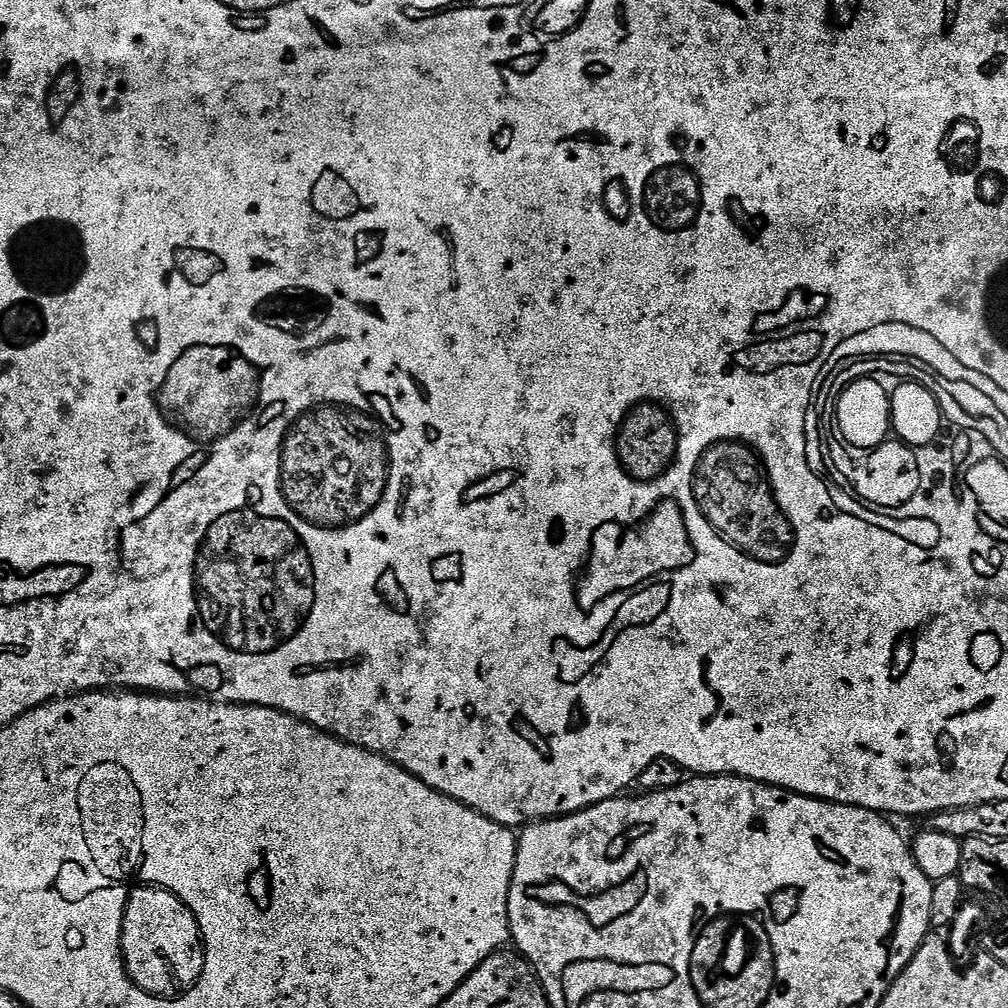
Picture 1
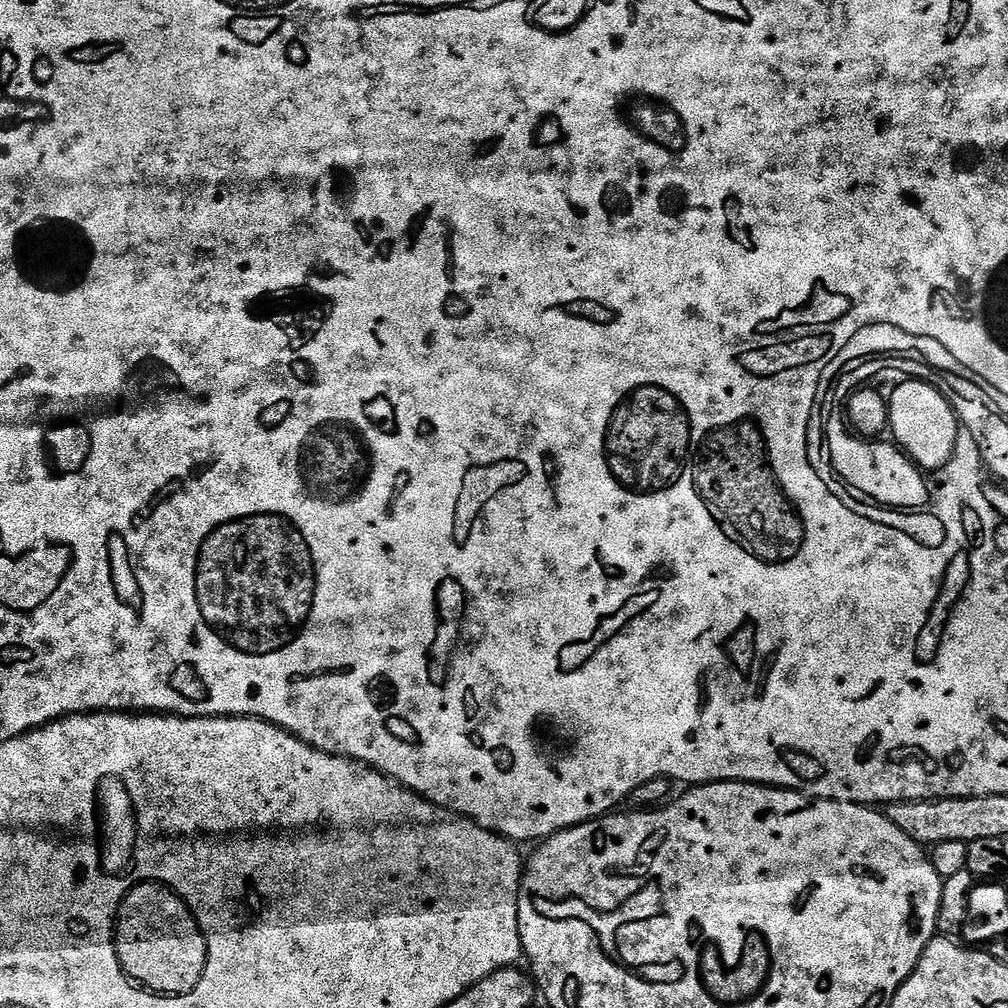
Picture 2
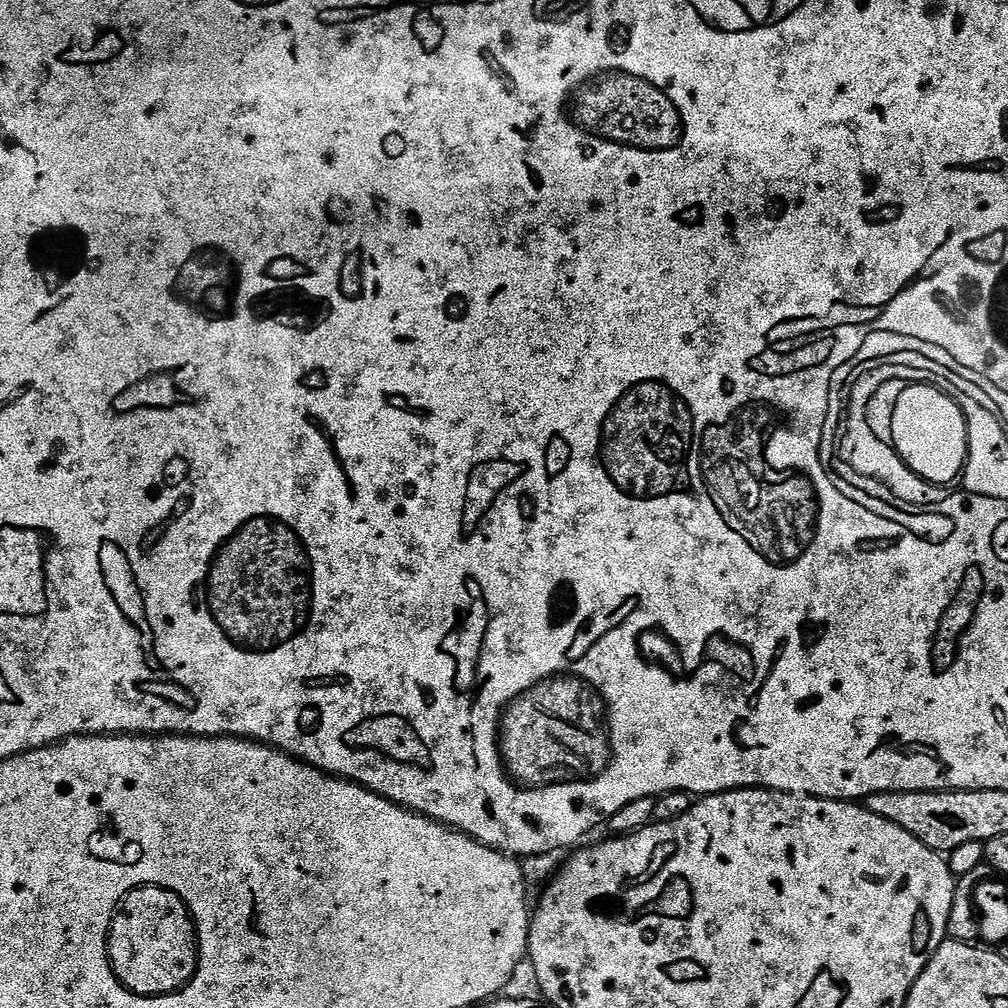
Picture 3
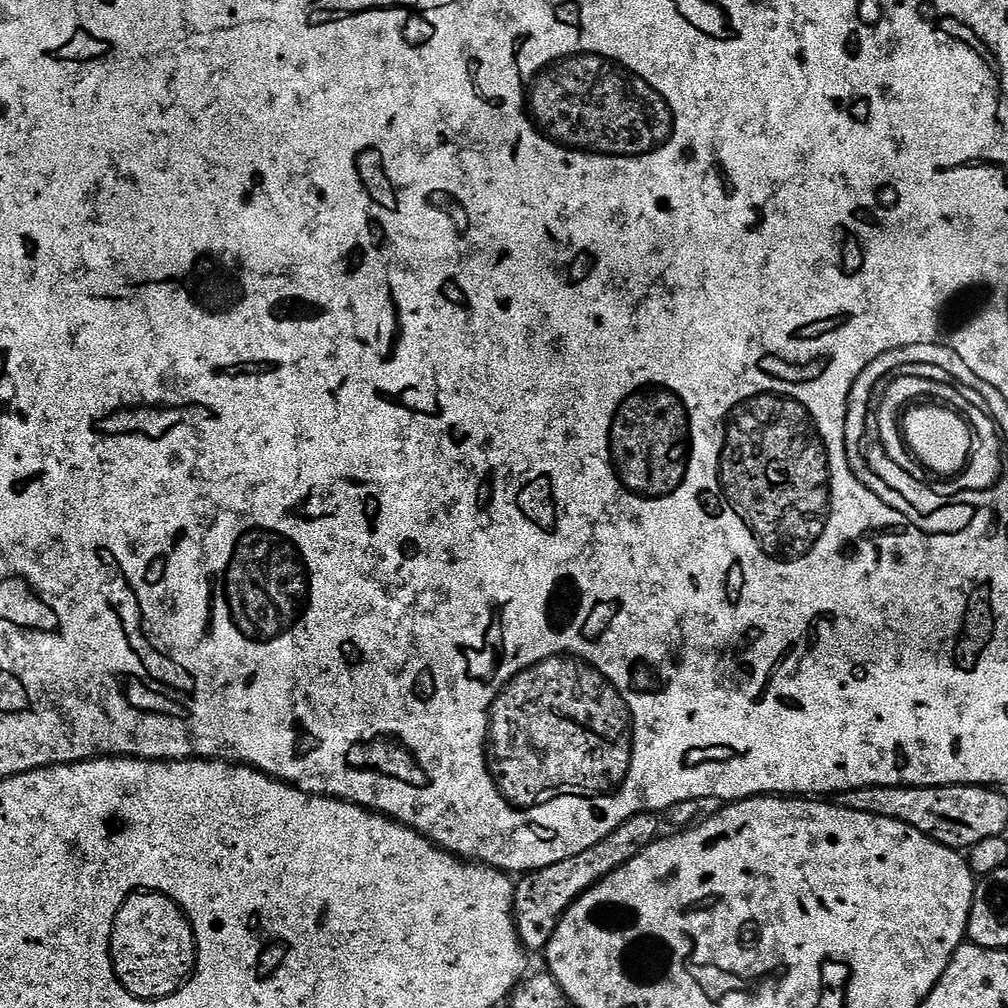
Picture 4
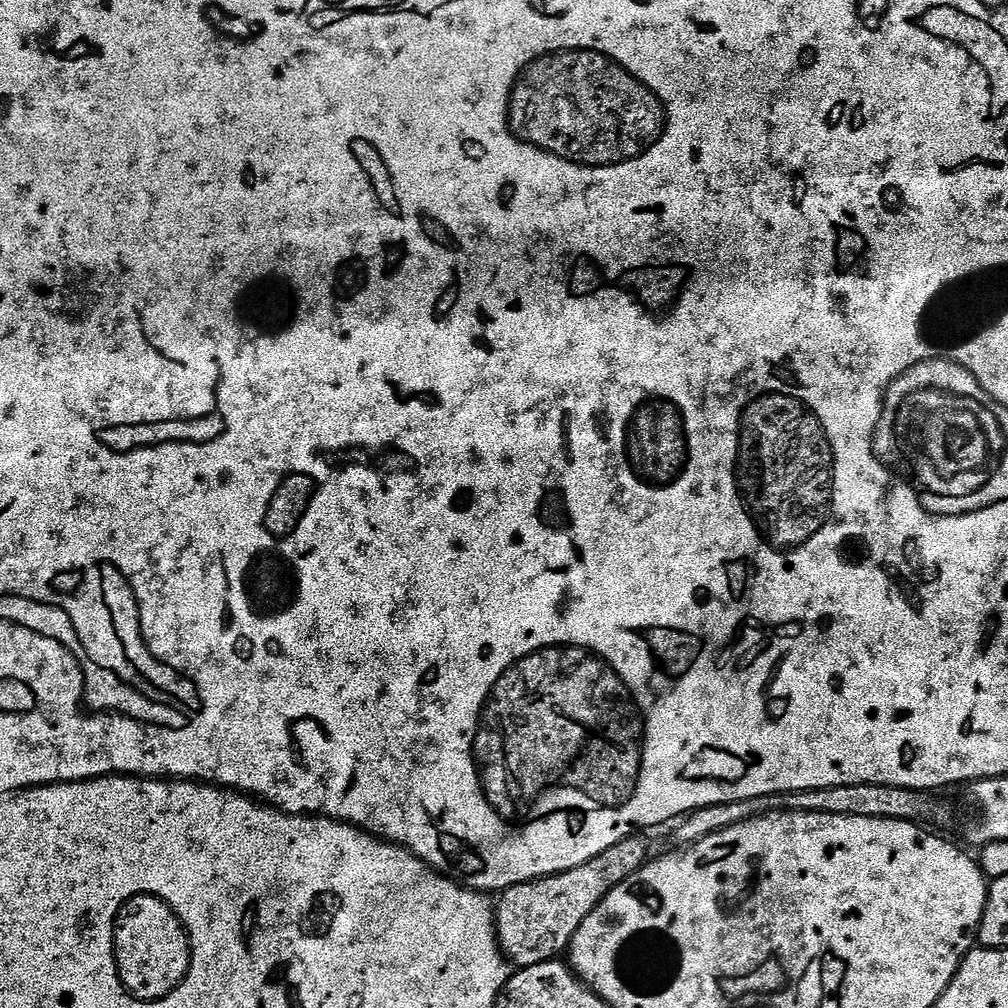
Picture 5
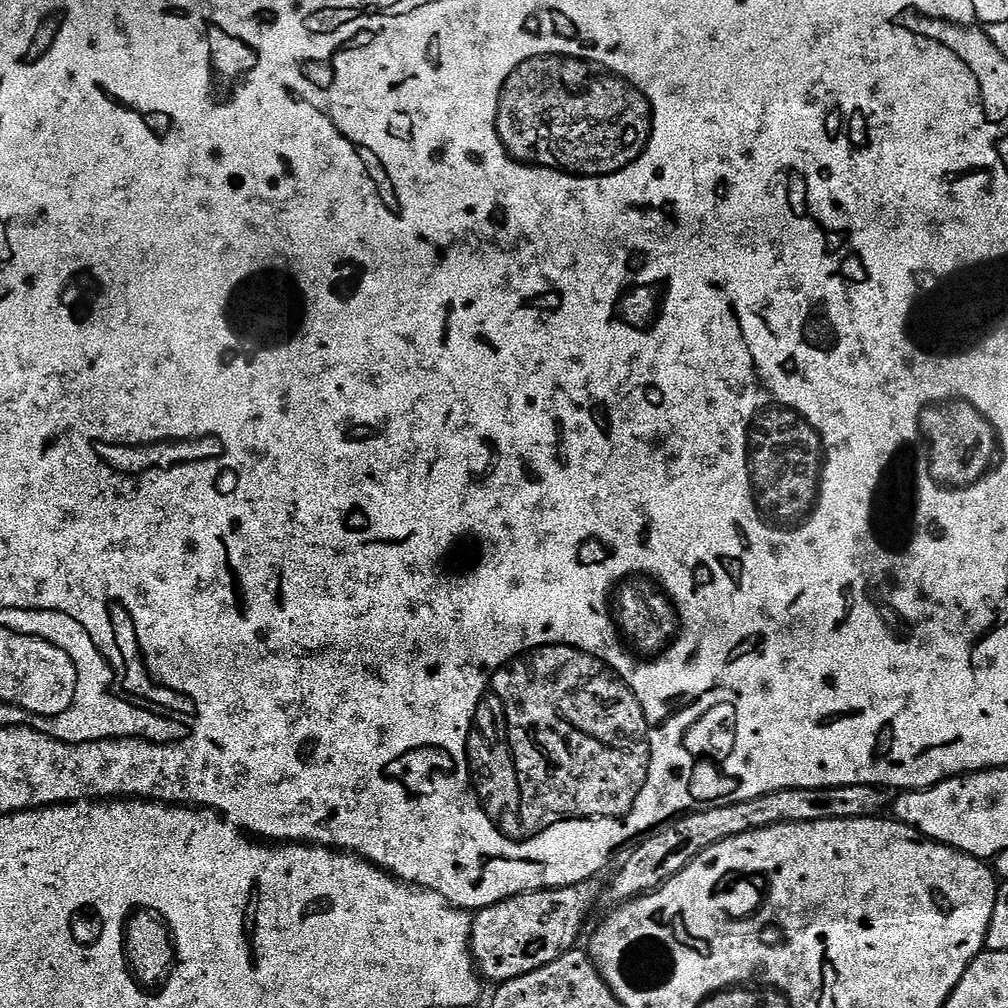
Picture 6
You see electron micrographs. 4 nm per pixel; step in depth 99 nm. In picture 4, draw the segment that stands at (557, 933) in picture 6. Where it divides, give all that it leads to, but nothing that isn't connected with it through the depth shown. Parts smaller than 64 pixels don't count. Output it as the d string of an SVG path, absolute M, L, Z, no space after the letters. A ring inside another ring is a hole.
M655 813L635 815L634 818L627 819L614 834L606 834L606 838L602 838L602 842L598 842L590 850L582 850L582 854L566 858L566 862L554 862L554 866L521 875L514 884L512 915L516 917L516 932L525 949L529 953L543 953L564 911L575 900L579 900L583 892L588 892L598 881L605 880L610 873L636 857L657 839L658 820Z

